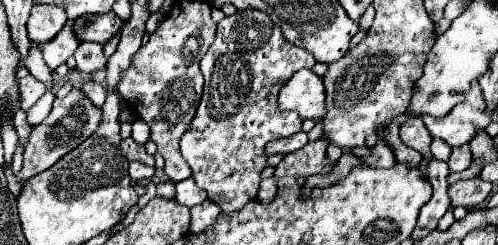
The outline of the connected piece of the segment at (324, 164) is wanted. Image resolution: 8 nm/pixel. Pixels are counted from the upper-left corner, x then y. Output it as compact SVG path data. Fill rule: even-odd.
M317 139L317 141L309 141L303 149L285 155L283 161L275 167L275 179L309 177L309 175L331 171L335 163L329 163L325 149L327 149L327 139Z

